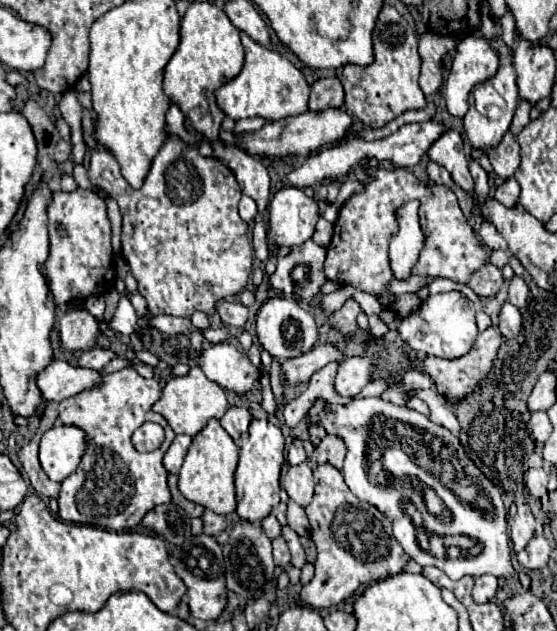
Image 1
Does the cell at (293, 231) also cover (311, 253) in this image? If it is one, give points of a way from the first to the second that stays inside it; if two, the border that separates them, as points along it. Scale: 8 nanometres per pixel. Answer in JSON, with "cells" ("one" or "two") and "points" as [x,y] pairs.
{"cells":"two","points":[[280,246],[299,246],[303,245],[305,241],[312,239]]}

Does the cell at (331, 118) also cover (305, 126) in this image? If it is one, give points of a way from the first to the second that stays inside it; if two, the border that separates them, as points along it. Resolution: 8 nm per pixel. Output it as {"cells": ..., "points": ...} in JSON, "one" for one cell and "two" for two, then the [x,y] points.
{"cells":"one","points":[[319,121]]}

